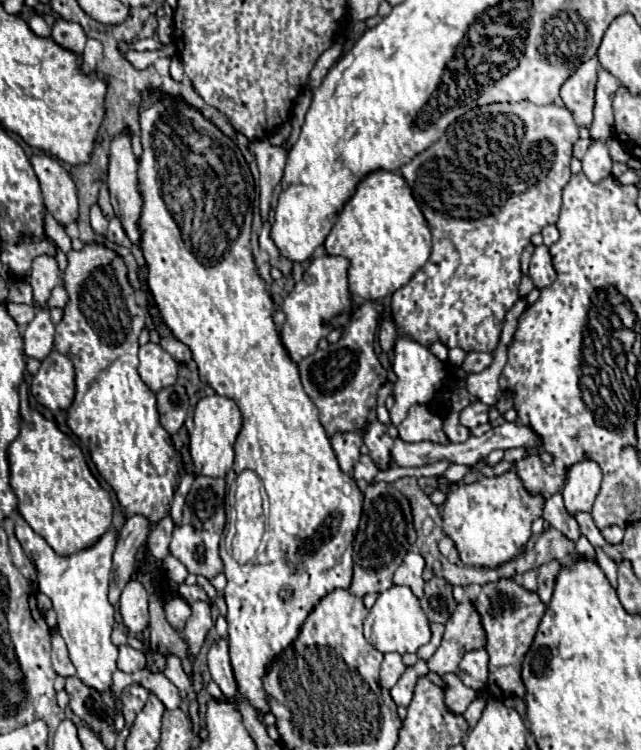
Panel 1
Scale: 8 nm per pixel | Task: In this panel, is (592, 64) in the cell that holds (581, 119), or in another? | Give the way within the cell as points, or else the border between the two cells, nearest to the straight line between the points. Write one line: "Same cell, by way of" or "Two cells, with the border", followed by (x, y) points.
Same cell, by way of (583, 92)

